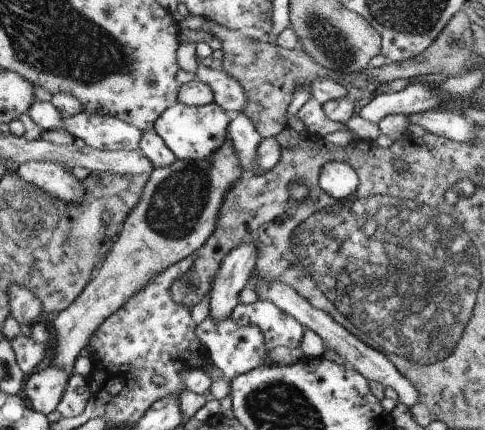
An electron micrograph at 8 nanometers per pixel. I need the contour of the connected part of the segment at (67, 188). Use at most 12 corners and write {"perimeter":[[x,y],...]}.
{"perimeter":[[30,161],[16,174],[62,203],[77,205],[82,183],[62,163]]}

